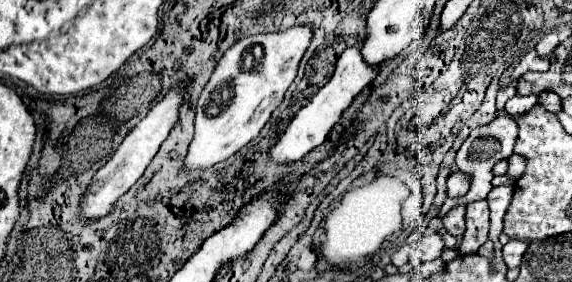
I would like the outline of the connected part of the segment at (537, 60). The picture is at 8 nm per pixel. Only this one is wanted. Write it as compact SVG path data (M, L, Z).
M529 51L521 61L519 65L513 69L513 75L511 75L511 83L515 85L519 81L519 77L523 77L525 73L529 71L547 71L549 69L549 59L547 57L539 57L535 51Z

